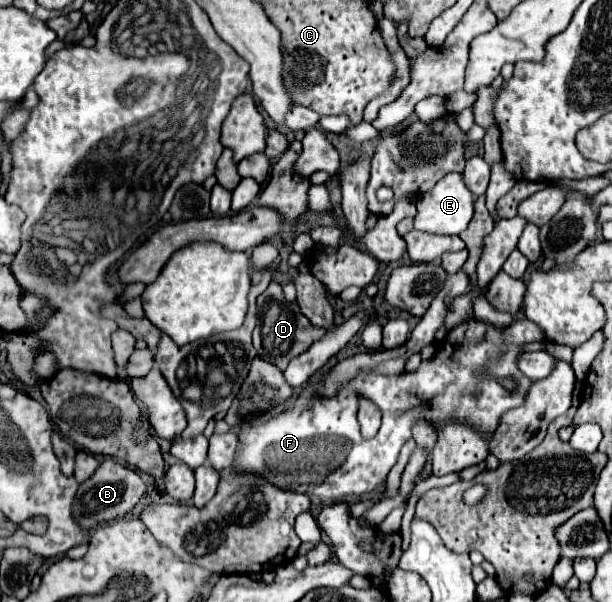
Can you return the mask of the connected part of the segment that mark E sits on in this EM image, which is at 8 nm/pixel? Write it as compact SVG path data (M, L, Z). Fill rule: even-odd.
M446 174L430 194L424 194L424 198L418 198L416 202L418 214L414 218L414 228L424 230L430 234L460 234L466 230L468 222L474 216L474 194L466 188L462 174Z

